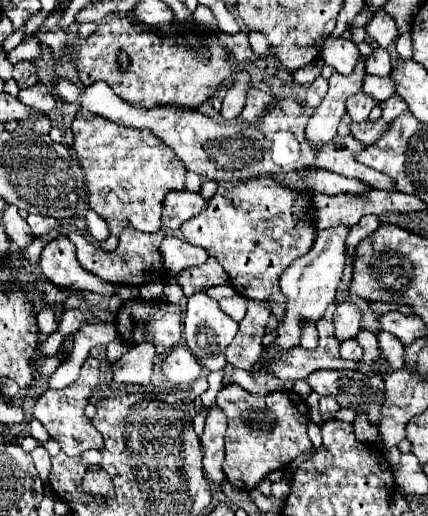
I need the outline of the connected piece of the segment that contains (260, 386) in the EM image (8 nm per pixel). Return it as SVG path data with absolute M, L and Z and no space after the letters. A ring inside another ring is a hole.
M234 369L230 373L230 379L224 381L224 385L226 383L236 383L252 395L268 395L268 393L274 393L274 391L282 391L282 381L280 379L276 379L276 377L272 379L270 375L262 375L262 377L256 379L248 371L242 371L242 369Z

